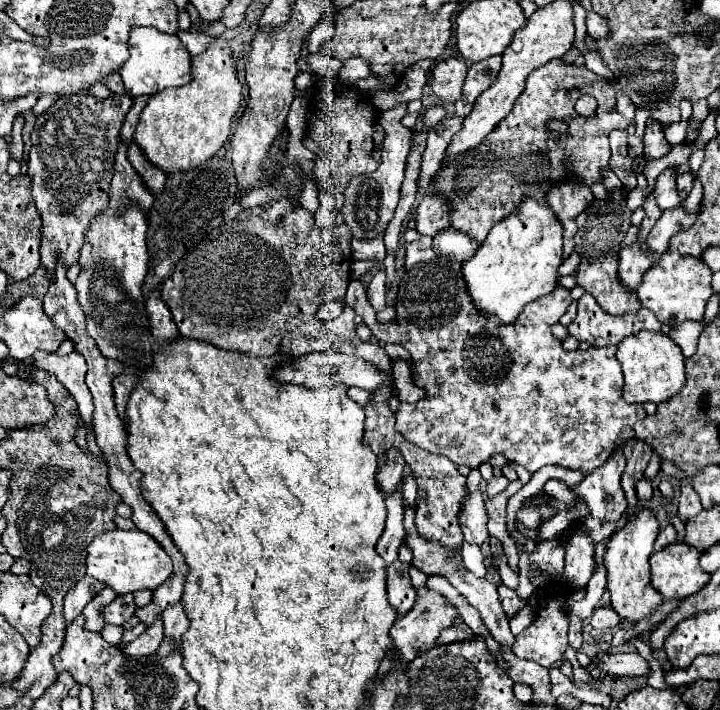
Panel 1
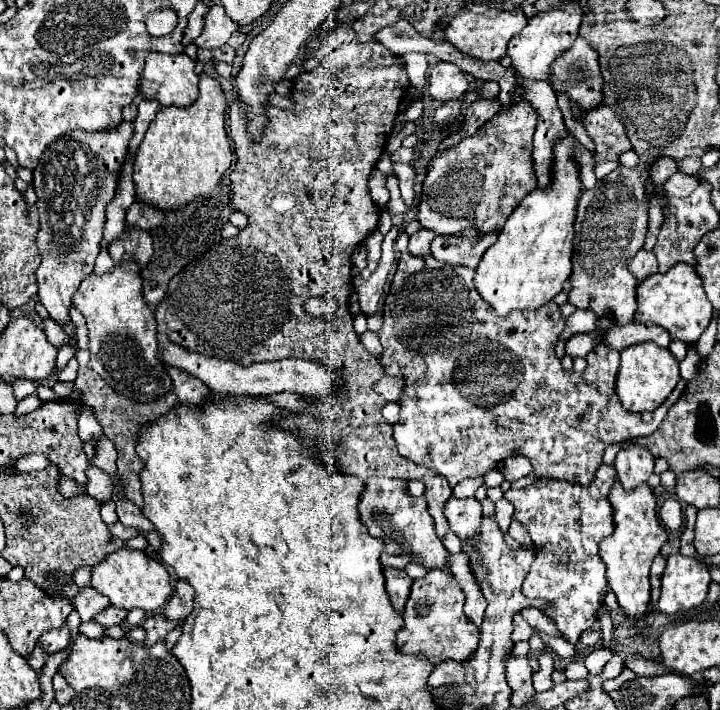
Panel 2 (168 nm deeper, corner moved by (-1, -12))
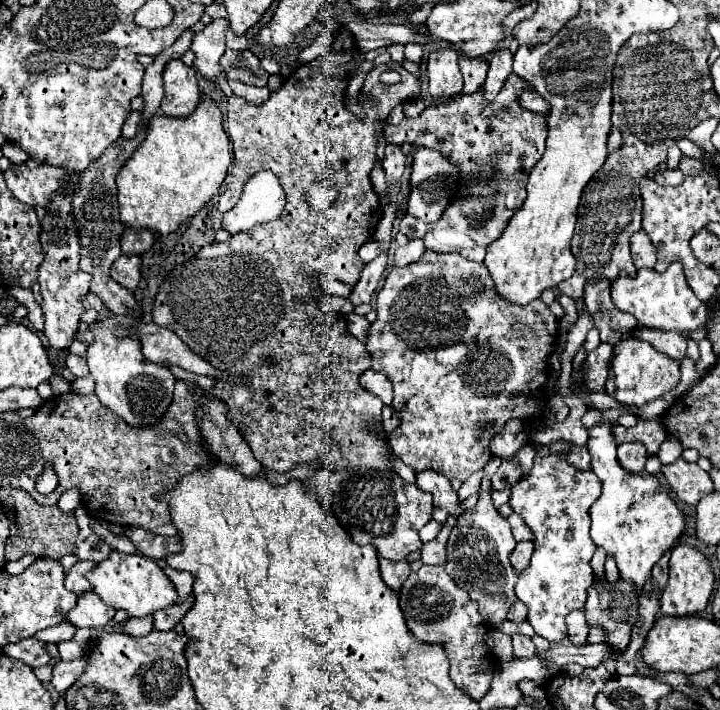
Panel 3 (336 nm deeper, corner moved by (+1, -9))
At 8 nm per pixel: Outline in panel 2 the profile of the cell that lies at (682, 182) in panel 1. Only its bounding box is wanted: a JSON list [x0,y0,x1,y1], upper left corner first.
[665,172,699,198]

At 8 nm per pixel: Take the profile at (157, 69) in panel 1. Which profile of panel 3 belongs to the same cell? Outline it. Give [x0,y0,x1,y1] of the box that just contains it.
[161,59,201,119]

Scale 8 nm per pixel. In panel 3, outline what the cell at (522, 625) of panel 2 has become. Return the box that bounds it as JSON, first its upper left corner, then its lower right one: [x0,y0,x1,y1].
[513,635,535,659]

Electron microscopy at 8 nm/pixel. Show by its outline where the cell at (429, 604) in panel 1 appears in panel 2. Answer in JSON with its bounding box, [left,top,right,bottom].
[397,570,479,666]

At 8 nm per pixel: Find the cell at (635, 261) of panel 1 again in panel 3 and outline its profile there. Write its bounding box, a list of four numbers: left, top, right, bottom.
[631,229,655,269]

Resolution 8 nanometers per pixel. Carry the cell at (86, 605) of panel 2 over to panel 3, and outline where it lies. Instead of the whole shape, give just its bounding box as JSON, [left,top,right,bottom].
[65,561,97,595]

